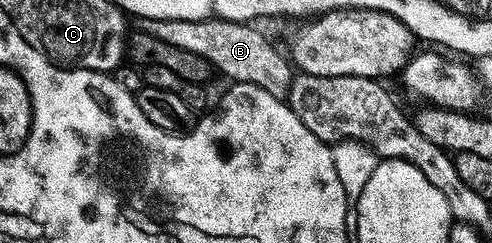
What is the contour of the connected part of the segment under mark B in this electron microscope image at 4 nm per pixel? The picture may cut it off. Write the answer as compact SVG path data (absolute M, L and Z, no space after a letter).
M204 18L203 20L151 20L140 19L140 29L154 34L159 40L186 52L195 52L203 56L214 71L223 73L233 82L255 84L271 96L284 99L289 93L289 86L295 77L290 59L285 58L256 30L256 25L248 22L232 22L226 18Z

